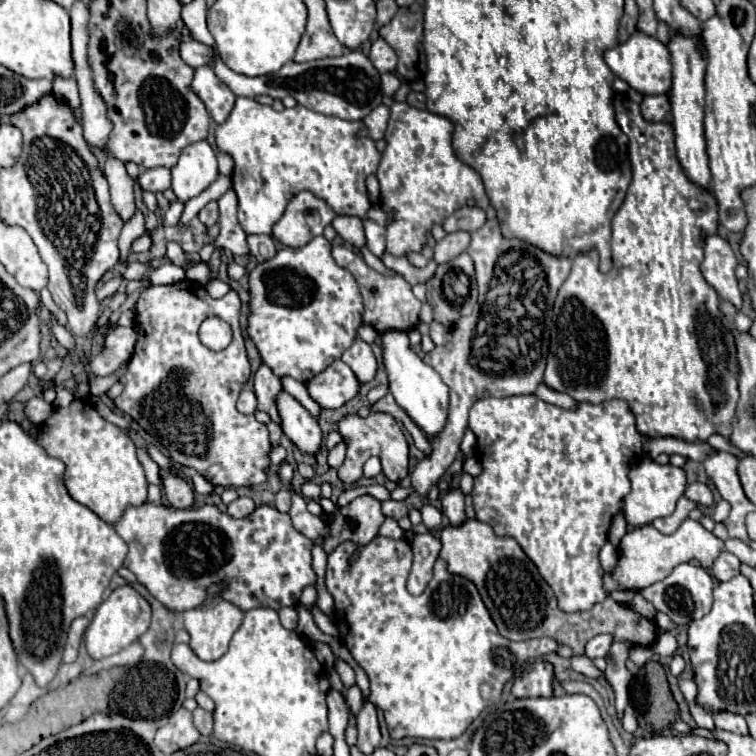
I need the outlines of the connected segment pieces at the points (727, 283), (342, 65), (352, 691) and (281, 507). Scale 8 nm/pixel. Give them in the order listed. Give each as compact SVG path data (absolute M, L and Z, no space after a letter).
M720 235L706 237L704 241L704 261L700 265L700 271L708 285L712 285L720 299L730 301L736 309L742 307L742 293L738 289L738 279L734 275L734 269L738 265L736 255L732 253L728 241L724 241Z
M350 51L342 57L318 59L318 61L308 61L308 63L292 61L292 63L286 63L276 73L262 75L262 77L246 77L246 75L234 73L220 59L216 59L212 69L240 97L270 95L272 99L282 99L286 95L292 95L300 105L316 113L334 115L346 121L360 121L382 103L380 73L372 67L370 59L358 51Z
M358 685L348 687L348 691L346 691L346 701L348 701L348 705L350 705L350 709L352 709L354 713L360 711L360 707L362 707L362 693L360 693Z
M280 489L276 495L274 495L274 507L278 509L278 511L288 511L290 509L290 491L286 491L286 489Z

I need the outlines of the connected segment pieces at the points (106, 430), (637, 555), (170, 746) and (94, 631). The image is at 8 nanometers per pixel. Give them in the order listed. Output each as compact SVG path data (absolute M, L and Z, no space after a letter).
M74 399L70 407L56 409L42 423L40 445L50 457L66 465L64 483L70 497L92 509L102 521L116 523L128 505L142 505L146 501L148 481L136 459L134 443L120 427L102 419L92 403Z
M686 519L674 533L664 535L652 525L630 527L630 531L620 539L618 545L618 561L616 565L604 573L604 589L606 593L614 591L640 591L650 587L652 583L664 579L676 565L696 559L704 569L710 569L714 559L724 549L724 541L706 531L698 521Z
M180 707L171 711L168 717L168 725L160 727L154 737L154 743L162 753L172 755L178 749L186 749L200 739L200 733L188 709Z
M132 585L114 589L102 601L102 605L96 609L94 619L90 621L90 625L84 633L84 645L86 645L88 655L92 659L104 659L104 657L110 657L110 655L118 653L120 649L128 647L138 637L142 637L142 633L146 633L146 629L150 627L150 617L152 617L150 603L142 595L138 595L138 591Z

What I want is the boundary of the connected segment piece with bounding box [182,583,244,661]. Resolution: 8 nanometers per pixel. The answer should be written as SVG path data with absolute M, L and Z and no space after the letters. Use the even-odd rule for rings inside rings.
M224 583L210 585L206 601L198 609L188 609L186 613L182 613L184 627L190 633L190 647L204 661L214 661L228 651L230 639L234 631L240 627L242 617L244 617L244 613L236 605L230 605L230 601L222 599L222 589L224 589Z

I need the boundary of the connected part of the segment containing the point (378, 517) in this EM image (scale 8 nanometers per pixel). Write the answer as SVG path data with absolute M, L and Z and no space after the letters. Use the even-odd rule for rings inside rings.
M372 495L356 497L336 513L334 523L330 523L330 535L322 547L326 553L332 553L336 545L344 541L356 541L360 545L370 543L378 535L382 523L382 501Z

